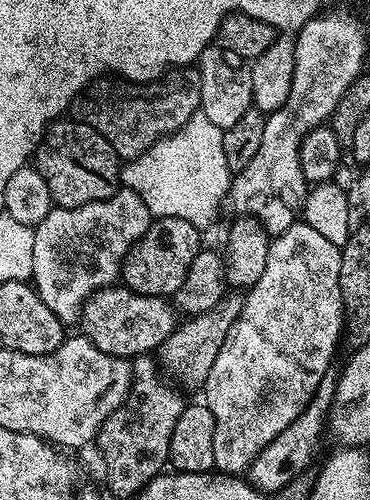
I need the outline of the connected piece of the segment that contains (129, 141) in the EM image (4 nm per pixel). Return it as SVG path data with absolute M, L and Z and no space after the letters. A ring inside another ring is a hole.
M197 68L185 70L186 81L174 81L165 85L159 79L149 83L131 83L124 80L99 79L86 86L72 106L72 117L88 127L100 131L116 150L119 158L133 159L151 149L163 137L169 137L194 113L202 108Z

